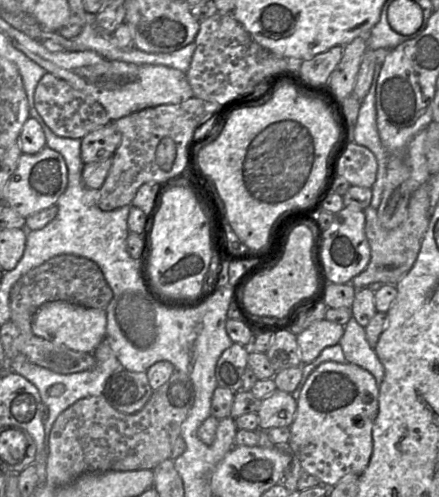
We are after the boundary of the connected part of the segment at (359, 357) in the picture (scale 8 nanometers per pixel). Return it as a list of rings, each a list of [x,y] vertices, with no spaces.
[[[351,316],[344,326],[339,344],[347,362],[364,368],[374,376],[378,384],[381,383],[384,378],[384,366],[375,350],[369,345],[365,328],[354,317]]]

